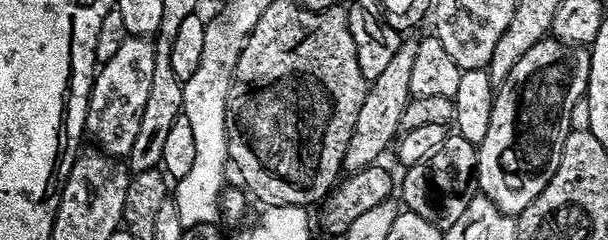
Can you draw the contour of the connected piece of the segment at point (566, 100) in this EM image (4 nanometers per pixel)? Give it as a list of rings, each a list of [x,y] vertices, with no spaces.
[[[553,38],[536,42],[512,66],[508,78],[497,85],[492,106],[492,122],[488,122],[488,134],[484,134],[484,142],[477,145],[478,175],[477,187],[481,195],[487,196],[500,211],[517,217],[534,201],[536,194],[548,186],[552,174],[556,174],[556,166],[560,166],[560,150],[564,150],[564,138],[572,131],[570,119],[572,106],[586,95],[586,87],[590,81],[590,53],[585,47],[576,44],[562,44]]]

